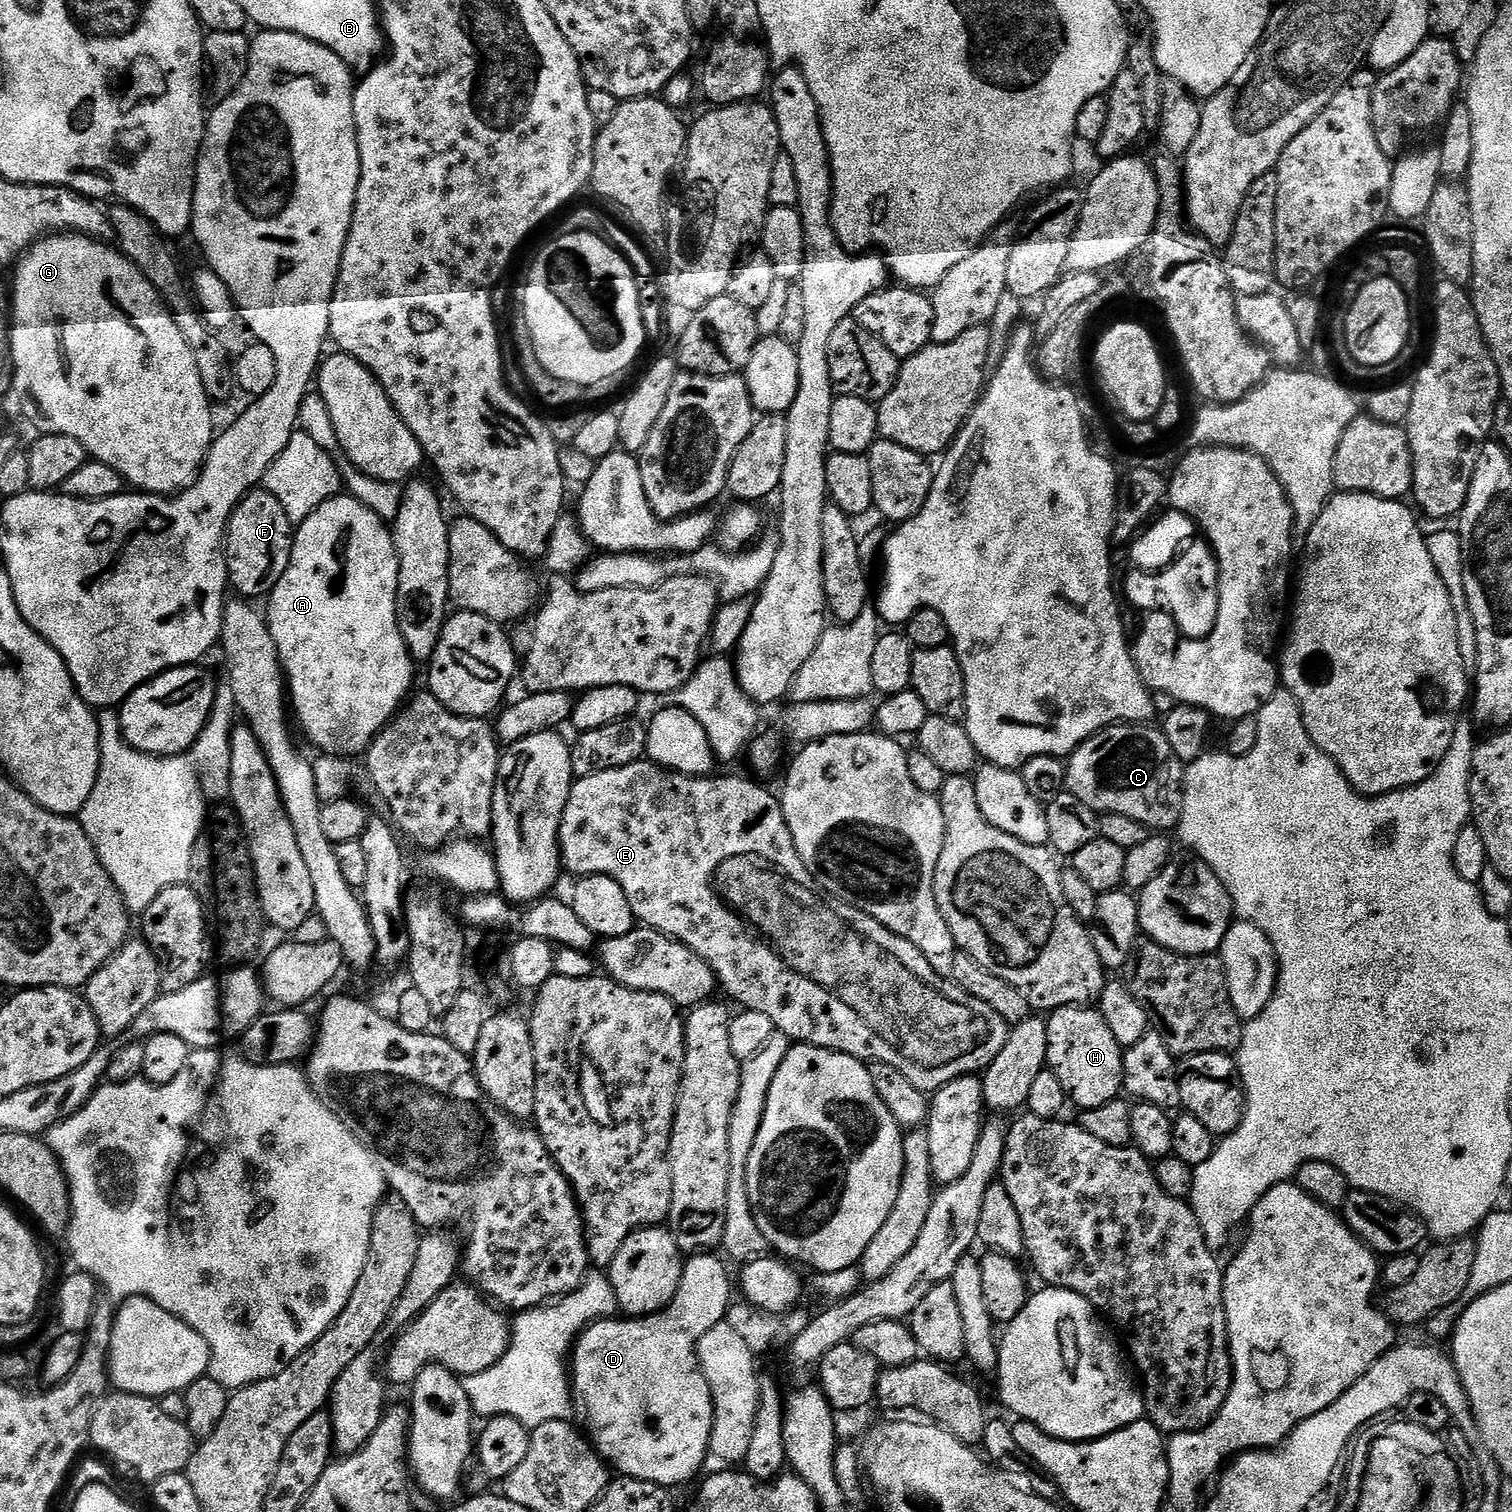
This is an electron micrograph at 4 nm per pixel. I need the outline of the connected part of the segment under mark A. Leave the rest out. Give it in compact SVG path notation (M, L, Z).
M341 494L318 506L295 529L290 566L267 597L266 619L284 668L291 711L295 719L300 719L309 742L321 748L321 753L341 758L367 753L372 740L413 691L414 661L396 621L399 569L389 525L350 495Z

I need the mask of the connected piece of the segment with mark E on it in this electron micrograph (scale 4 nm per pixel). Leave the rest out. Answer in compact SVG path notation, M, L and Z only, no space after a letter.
M645 758L634 762L630 766L622 766L618 770L602 770L602 774L594 774L593 776L581 776L573 783L570 790L570 798L566 798L566 810L560 819L560 858L562 868L565 873L573 872L573 877L579 878L582 876L609 876L614 878L614 882L618 882L618 886L622 886L622 891L625 892L626 898L630 902L630 910L637 918L637 921L643 927L653 928L656 932L661 932L670 937L671 940L677 940L685 944L690 950L694 950L694 954L698 954L698 958L702 958L711 966L716 975L717 985L725 992L732 1000L737 1000L740 1003L741 1009L750 1012L761 1012L766 1014L766 1018L770 1018L770 1022L774 1022L776 1030L782 1035L788 1037L789 1041L799 1042L802 1044L813 1044L815 1048L829 1048L832 1052L841 1052L847 1056L853 1056L856 1060L871 1062L872 1064L885 1064L892 1066L894 1070L898 1070L898 1074L906 1074L906 1078L910 1078L910 1082L914 1082L914 1086L920 1092L925 1094L934 1094L939 1088L944 1088L950 1082L954 1082L954 1078L962 1078L963 1076L974 1076L983 1073L985 1068L990 1067L994 1062L994 1058L998 1058L998 1054L1002 1054L1002 1046L1006 1046L1010 1025L1001 1018L998 1014L994 1014L994 1010L990 1010L990 1006L986 1006L982 1002L978 1002L972 996L968 996L961 988L956 987L951 979L940 976L930 966L930 962L926 962L926 958L921 954L916 947L910 942L906 942L906 938L895 936L890 929L882 926L874 918L870 918L862 910L851 908L848 904L841 904L839 900L829 898L825 893L819 891L812 879L812 876L806 870L806 866L802 862L802 858L796 852L794 846L794 838L788 829L788 823L784 817L783 803L772 792L767 792L760 783L755 779L743 780L740 776L716 776L710 774L708 776L683 776L681 772L669 772L667 768L660 768L657 764L653 764L651 760Z

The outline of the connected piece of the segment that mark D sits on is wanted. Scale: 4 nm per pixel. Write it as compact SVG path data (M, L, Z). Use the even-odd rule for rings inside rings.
M692 1254L684 1261L682 1270L682 1282L678 1286L678 1294L669 1302L663 1312L655 1312L652 1316L641 1316L639 1318L605 1318L597 1320L596 1323L588 1325L580 1333L570 1353L570 1383L574 1389L575 1399L584 1407L584 1416L588 1419L586 1436L593 1448L599 1452L613 1469L616 1468L621 1477L634 1480L645 1480L651 1484L661 1486L673 1486L672 1484L684 1484L704 1464L704 1456L709 1455L708 1438L712 1432L712 1395L706 1378L700 1373L700 1364L696 1361L696 1343L716 1324L725 1323L728 1312L728 1303L732 1300L732 1288L734 1292L734 1280L728 1277L724 1264L716 1254Z

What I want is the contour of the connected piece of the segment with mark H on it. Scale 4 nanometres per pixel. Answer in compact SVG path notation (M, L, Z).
M1092 1006L1058 1008L1046 1020L1048 1026L1047 1071L1062 1082L1062 1090L1069 1101L1080 1110L1106 1106L1117 1099L1124 1087L1124 1052L1110 1034L1110 1026L1102 1014Z

